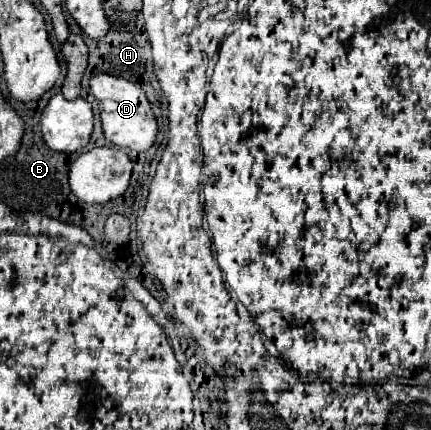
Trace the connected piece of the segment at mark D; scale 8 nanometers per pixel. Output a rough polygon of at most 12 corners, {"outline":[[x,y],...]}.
{"outline":[[95,74],[107,142],[155,144],[157,120],[139,84]]}

